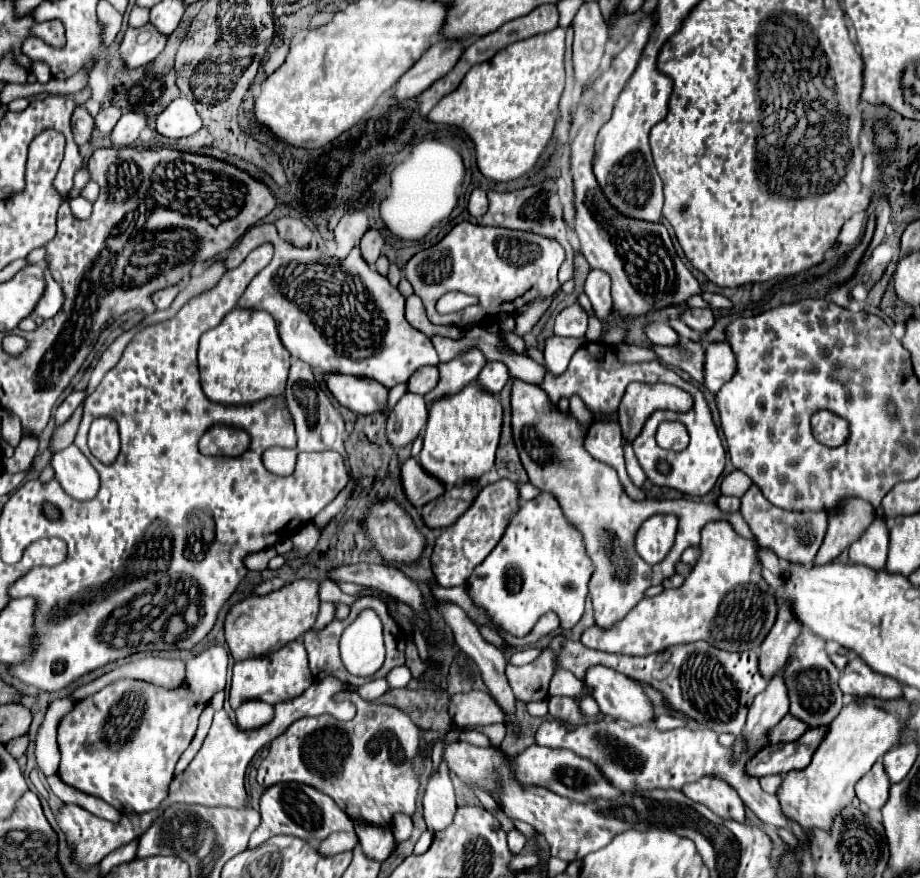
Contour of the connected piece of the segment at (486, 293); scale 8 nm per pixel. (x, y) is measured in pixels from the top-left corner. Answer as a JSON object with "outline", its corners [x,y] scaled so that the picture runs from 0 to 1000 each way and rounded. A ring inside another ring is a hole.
{"outline":[[[501,253],[497,255],[477,278],[468,280],[466,285],[460,285],[451,289],[442,303],[438,305],[440,317],[447,321],[451,335],[460,342],[464,351],[464,362],[471,369],[477,371],[497,371],[497,374],[508,374],[512,367],[529,367],[538,364],[545,358],[560,358],[562,351],[568,346],[573,349],[582,339],[597,339],[605,333],[608,319],[605,319],[605,308],[614,298],[614,282],[605,278],[603,271],[592,271],[579,264],[566,264],[566,262],[549,262],[549,260],[534,260],[534,257],[523,257],[523,255],[512,255],[512,253]],[[486,333],[503,333],[510,337],[516,337],[521,344],[514,349],[508,349],[505,353],[490,355],[490,358],[477,358],[473,346],[475,342],[486,335]]]}

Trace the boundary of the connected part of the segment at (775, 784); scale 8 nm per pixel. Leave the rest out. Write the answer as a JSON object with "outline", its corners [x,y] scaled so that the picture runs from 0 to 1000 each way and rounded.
{"outline":[[[832,884],[832,886],[827,886],[825,888],[825,893],[827,893],[827,897],[832,900],[832,902],[836,902],[836,904],[842,904],[845,900],[847,900],[847,895],[849,895],[849,884]]]}

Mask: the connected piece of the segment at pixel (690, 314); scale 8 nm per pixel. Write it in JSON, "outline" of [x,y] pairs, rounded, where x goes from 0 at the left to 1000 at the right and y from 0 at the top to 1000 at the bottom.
{"outline":[[[747,351],[747,353],[742,355],[740,364],[742,364],[749,374],[753,374],[753,376],[758,376],[758,378],[762,378],[762,380],[771,378],[771,376],[777,371],[777,360],[775,360],[773,353]]]}

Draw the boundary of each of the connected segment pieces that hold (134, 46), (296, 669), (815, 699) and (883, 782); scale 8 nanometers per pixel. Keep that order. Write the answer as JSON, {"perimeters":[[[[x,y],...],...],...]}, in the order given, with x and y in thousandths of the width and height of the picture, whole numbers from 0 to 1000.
{"perimeters":[[[[158,27],[158,32],[140,32],[129,50],[132,68],[140,80],[153,77],[177,59],[179,48],[182,43],[173,41],[173,36],[164,32],[164,27]]],[[[321,729],[301,740],[299,745],[279,749],[279,752],[262,752],[262,756],[253,759],[249,800],[258,809],[262,802],[271,797],[284,797],[290,802],[303,802],[327,793],[340,779],[340,768],[334,756],[332,736]]],[[[873,720],[860,740],[855,756],[858,761],[853,761],[853,779],[860,797],[860,813],[875,820],[879,829],[899,827],[916,804],[916,788],[912,784],[912,763],[897,743],[897,729]]],[[[953,866],[949,877],[929,893],[929,902],[932,902],[932,909],[938,916],[942,916],[947,923],[958,923],[966,909],[966,895],[968,891],[960,875],[960,868]]]]}

